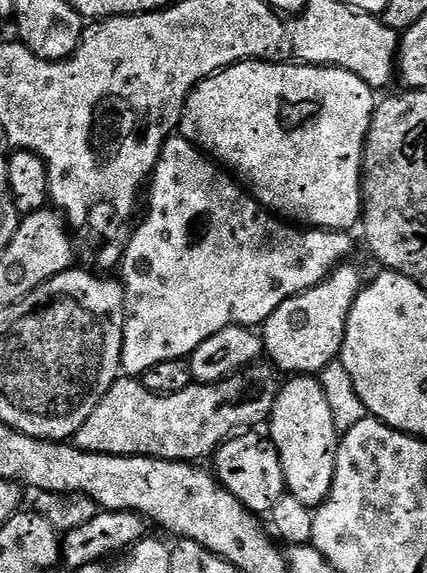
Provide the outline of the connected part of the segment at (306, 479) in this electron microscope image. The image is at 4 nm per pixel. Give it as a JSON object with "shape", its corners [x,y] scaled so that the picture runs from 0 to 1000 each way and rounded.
{"shape":[[[684,656],[667,663],[674,665],[653,672],[623,754],[656,794],[672,864],[700,869],[738,890],[773,862],[773,848],[782,848],[787,780],[796,775],[796,761],[747,661],[740,656]]]}

